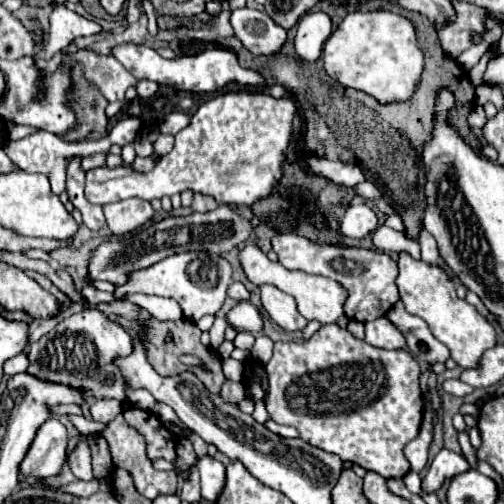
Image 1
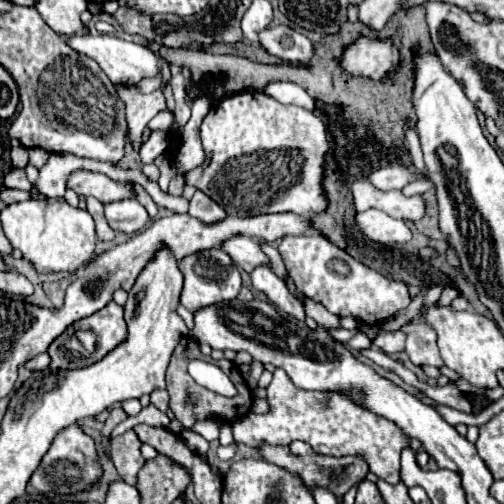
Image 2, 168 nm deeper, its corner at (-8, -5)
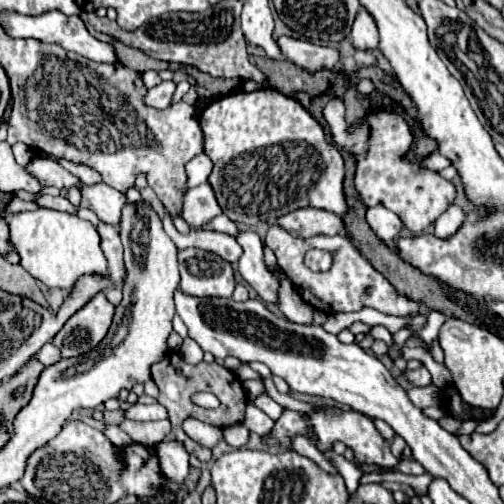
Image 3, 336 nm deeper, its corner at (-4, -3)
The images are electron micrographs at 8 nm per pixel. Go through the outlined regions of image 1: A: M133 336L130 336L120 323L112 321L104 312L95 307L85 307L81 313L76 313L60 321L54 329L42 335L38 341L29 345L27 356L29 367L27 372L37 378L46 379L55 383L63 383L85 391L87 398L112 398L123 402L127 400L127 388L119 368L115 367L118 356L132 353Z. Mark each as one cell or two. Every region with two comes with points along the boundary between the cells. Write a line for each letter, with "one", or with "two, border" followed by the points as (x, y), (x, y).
A: one

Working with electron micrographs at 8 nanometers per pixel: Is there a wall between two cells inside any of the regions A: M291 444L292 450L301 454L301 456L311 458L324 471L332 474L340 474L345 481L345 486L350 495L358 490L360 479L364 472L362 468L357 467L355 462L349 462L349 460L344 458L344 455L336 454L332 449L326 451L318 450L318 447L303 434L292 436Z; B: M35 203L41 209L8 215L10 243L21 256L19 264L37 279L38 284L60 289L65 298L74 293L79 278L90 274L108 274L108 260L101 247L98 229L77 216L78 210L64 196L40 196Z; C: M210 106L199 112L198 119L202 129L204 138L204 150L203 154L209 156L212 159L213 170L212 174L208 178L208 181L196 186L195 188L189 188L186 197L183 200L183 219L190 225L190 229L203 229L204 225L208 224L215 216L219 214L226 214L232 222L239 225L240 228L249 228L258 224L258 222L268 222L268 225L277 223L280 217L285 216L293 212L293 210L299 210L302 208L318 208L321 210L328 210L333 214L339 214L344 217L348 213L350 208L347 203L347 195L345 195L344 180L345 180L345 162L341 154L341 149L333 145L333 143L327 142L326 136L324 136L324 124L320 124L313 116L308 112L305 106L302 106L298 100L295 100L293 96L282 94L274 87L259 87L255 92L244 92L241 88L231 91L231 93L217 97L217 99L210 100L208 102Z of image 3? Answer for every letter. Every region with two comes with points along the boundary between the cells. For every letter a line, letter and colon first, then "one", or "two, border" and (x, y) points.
A: two, border (322, 451), (323, 457), (337, 472)
B: two, border (41, 207), (45, 206), (75, 214)
C: two, border (208, 181), (213, 190), (215, 200), (223, 212)

